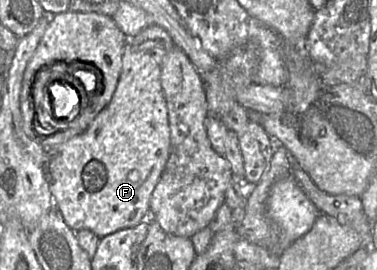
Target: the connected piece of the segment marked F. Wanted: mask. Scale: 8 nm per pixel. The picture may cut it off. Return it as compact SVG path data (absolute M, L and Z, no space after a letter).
M127 43L123 53L122 71L119 82L110 103L95 117L83 133L76 135L66 142L52 148L45 148L44 174L53 197L54 207L61 213L65 223L73 231L90 230L99 238L103 238L121 229L135 227L150 217L150 200L153 191L166 168L171 153L167 104L161 86L160 76L161 66L152 59L150 53L132 50Z

